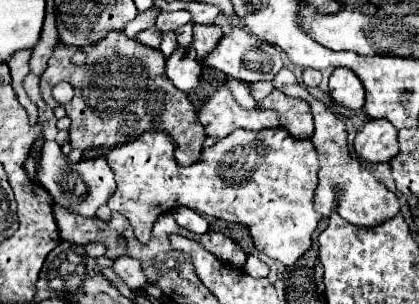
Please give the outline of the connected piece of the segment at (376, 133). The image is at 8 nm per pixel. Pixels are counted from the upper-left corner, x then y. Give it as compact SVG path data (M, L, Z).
M383 119L367 121L367 125L357 131L353 147L355 153L369 163L389 163L395 153L399 153L397 129Z

